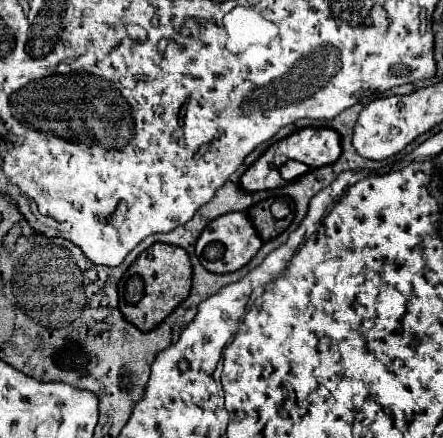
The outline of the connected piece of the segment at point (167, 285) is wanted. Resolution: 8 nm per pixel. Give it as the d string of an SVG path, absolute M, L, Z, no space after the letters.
M154 244L148 250L144 250L138 256L138 260L128 268L126 282L132 276L138 276L142 280L144 296L136 304L130 304L124 298L120 298L120 306L118 308L120 308L120 312L124 314L124 318L130 324L134 324L142 332L150 332L168 314L172 314L174 308L178 304L182 304L182 300L186 300L186 296L190 292L190 282L192 282L192 264L190 264L190 258L188 258L184 248L170 246L170 244Z

